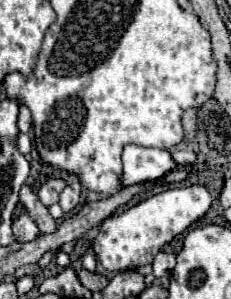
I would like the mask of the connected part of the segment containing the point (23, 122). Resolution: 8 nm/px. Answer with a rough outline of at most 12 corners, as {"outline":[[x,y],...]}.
{"outline":[[20,106],[18,128],[22,133],[30,132],[32,116],[26,106]]}

